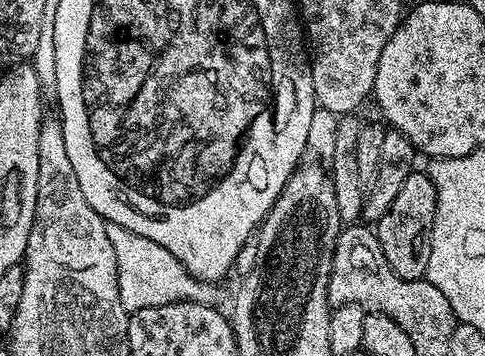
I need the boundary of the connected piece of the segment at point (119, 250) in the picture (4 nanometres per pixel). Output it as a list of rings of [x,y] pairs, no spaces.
[[[108,224],[109,242],[113,242],[113,254],[117,254],[117,282],[121,290],[121,302],[128,313],[145,310],[149,306],[165,306],[182,300],[192,300],[198,304],[218,305],[219,292],[214,283],[198,280],[188,272],[185,266],[165,246],[157,246],[157,242],[149,242],[149,238],[141,238],[141,234],[133,234],[133,230],[125,230],[116,224]]]

